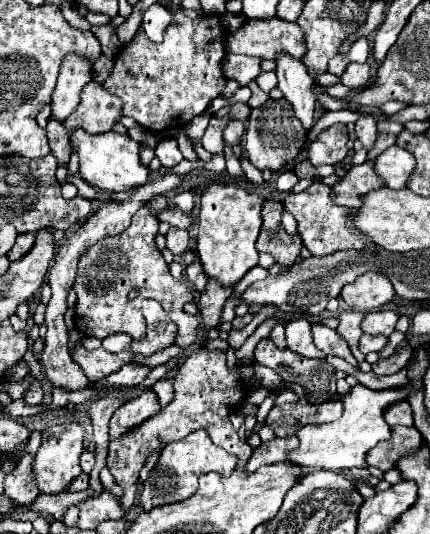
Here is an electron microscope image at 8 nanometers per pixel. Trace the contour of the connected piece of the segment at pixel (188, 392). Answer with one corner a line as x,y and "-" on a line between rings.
206,347
194,349
184,363
178,367
178,373
174,377
174,399
170,405
166,405
156,417
150,417
148,421
142,421
136,425
136,429
130,429
124,433
124,437
118,437
110,441
110,453
108,453
108,469
114,475
116,483
124,489
124,497
120,499
122,509
128,509
138,493
138,475
144,467
146,459
154,451
162,451
164,445
178,441
186,437
192,431
206,429
212,443
226,449
228,453
238,457
238,469
246,465
246,461
252,455
252,447
244,445
244,441
238,437
230,423
232,409
238,409
246,397
250,395
250,387
244,381
244,375
240,373
240,367
228,369
226,365
226,353
224,351
208,351

